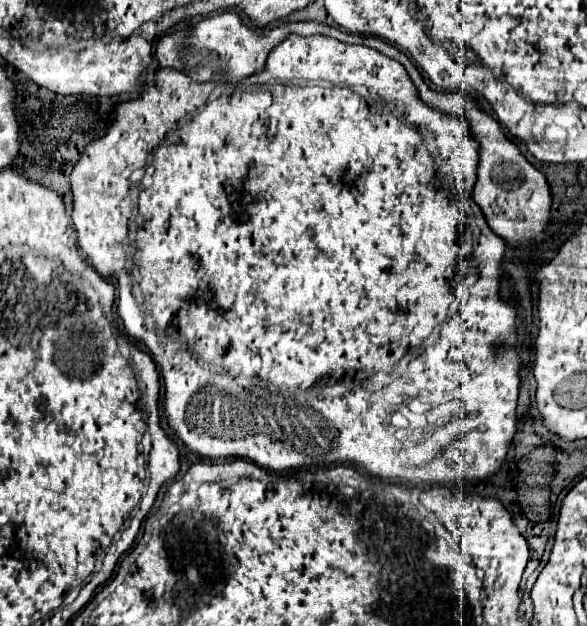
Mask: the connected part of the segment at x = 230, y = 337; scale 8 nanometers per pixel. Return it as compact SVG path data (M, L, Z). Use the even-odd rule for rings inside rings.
M292 34L292 36L288 36L288 40L284 40L284 42L282 42L282 44L278 44L278 46L276 46L276 48L274 48L274 50L272 50L272 52L270 52L270 56L268 56L268 60L266 60L266 70L264 70L264 72L260 72L260 74L254 74L254 76L250 76L250 78L246 78L246 80L244 80L244 82L242 82L242 84L238 84L238 86L240 86L240 88L252 88L252 86L258 86L258 88L254 88L254 92L248 92L248 90L234 90L234 92L232 92L232 94L224 94L224 96L220 96L220 98L218 98L218 100L214 100L214 102L208 102L208 104L206 104L206 108L204 108L204 110L196 110L196 108L198 108L198 106L202 106L202 104L204 104L204 102L206 102L206 98L208 98L208 94L210 94L210 92L212 92L212 90L214 90L214 88L212 88L212 84L192 84L192 80L190 80L190 78L188 78L188 76L184 76L184 74L182 74L182 72L176 72L176 70L170 70L170 68L162 68L162 70L158 70L158 72L156 72L156 76L154 76L154 80L156 80L156 84L154 84L154 86L150 86L150 88L146 88L146 92L142 92L142 94L140 94L140 96L138 96L138 98L134 98L134 100L128 100L128 102L122 102L122 104L118 104L118 106L116 106L116 112L114 112L114 116L112 116L112 122L110 122L110 128L108 128L108 132L106 132L106 134L104 134L104 136L102 136L102 138L100 138L100 140L96 140L96 142L92 142L92 144L88 144L88 146L86 146L86 148L84 148L84 152L82 152L82 158L80 158L80 160L78 160L78 164L76 164L76 166L74 166L74 170L72 170L72 176L70 176L70 180L72 180L72 194L74 194L74 212L72 212L72 222L74 222L74 226L76 226L76 232L78 232L78 244L80 244L80 248L82 248L82 252L84 252L84 254L86 254L86 256L88 256L88 258L90 258L90 262L92 262L92 264L94 264L94 268L96 268L96 270L98 270L98 272L100 272L100 274L102 274L102 276L110 276L110 274L116 274L116 276L112 276L112 278L116 278L116 280L117 280L117 313L118 313L118 314L119 314L119 316L120 316L120 318L121 318L121 319L122 319L122 321L123 321L123 324L124 324L124 328L125 328L125 333L126 333L126 335L127 335L127 336L128 336L128 337L130 337L130 338L131 338L131 339L132 339L132 340L140 340L140 342L142 342L142 344L144 344L144 346L146 346L146 348L148 348L148 350L150 350L150 352L152 352L152 358L154 358L154 362L156 362L156 366L158 366L158 368L160 368L160 374L162 374L162 378L164 378L164 390L166 390L166 392L164 392L164 398L166 398L166 402L164 402L164 408L166 408L166 418L168 418L168 424L170 424L170 428L172 428L172 430L174 430L174 434L176 434L176 436L178 436L178 438L180 438L180 440L182 440L182 442L184 442L184 444L186 444L186 446L188 446L188 448L190 448L190 450L192 450L192 452L196 452L196 454L202 454L202 456L208 456L208 458L228 458L228 456L236 456L236 458L248 458L248 460L252 460L252 462L256 462L256 464L260 464L260 466L264 466L264 468L270 468L270 470L288 470L288 468L300 468L300 466L330 466L330 464L338 464L338 462L340 462L340 464L352 464L352 466L354 466L354 467L355 467L355 468L356 468L356 469L357 469L357 470L358 470L358 471L359 471L359 472L360 472L360 473L362 473L362 474L365 474L365 475L367 475L367 474L369 474L369 475L370 475L370 476L372 476L372 477L377 477L377 478L384 478L384 479L388 479L388 480L399 480L399 479L400 479L400 481L402 481L402 482L405 482L405 483L408 483L408 484L411 484L411 485L416 485L416 486L422 486L422 485L438 485L438 484L448 484L448 482L456 482L456 480L462 480L462 478L474 478L474 480L484 480L484 478L488 478L488 476L492 476L492 474L494 474L494 472L498 472L498 470L500 470L500 466L502 466L502 462L504 462L504 458L506 458L506 452L508 452L508 444L510 444L510 442L512 442L512 438L514 438L514 434L516 434L516 402L518 402L518 356L516 356L516 352L514 352L514 350L512 350L512 348L506 348L506 350L504 350L504 354L502 354L502 356L496 356L496 354L494 354L494 350L496 350L496 348L494 348L494 344L496 344L496 342L498 342L498 340L500 340L500 342L504 342L504 344L510 344L510 342L514 342L514 340L516 340L516 328L514 328L514 320L516 320L516 310L514 310L514 308L512 308L512 306L510 306L510 304L508 304L508 302L502 302L502 300L500 300L500 292L498 292L498 288L500 288L500 270L502 270L502 258L504 258L504 250L506 250L506 246L504 246L504 240L502 240L502 238L500 238L500 236L498 236L498 234L488 234L488 238L484 238L484 242L480 242L480 234L478 234L478 246L480 246L480 266L476 266L476 268L478 268L478 272L480 272L480 276L478 276L478 278L480 278L480 282L478 282L478 280L477 280L477 281L476 281L476 282L475 282L475 283L474 283L474 284L472 284L472 283L464 283L464 279L462 279L462 278L464 278L464 276L466 276L466 272L470 272L470 270L472 270L472 250L474 250L474 242L472 242L472 232L470 232L470 228L468 228L468 218L466 218L466 216L464 216L464 214L462 214L462 212L460 212L460 210L458 210L458 207L459 207L459 208L460 208L460 209L462 209L462 210L463 210L463 211L465 211L465 212L467 212L467 213L469 213L469 214L470 214L470 215L471 215L471 216L472 216L472 215L474 215L474 216L476 216L476 218L480 218L480 214L482 214L482 212L481 212L481 210L480 210L480 208L479 208L479 206L478 206L478 205L477 205L477 204L475 204L475 203L474 203L474 202L473 202L473 201L472 201L472 200L470 200L470 190L472 190L472 186L474 186L474 184L475 184L475 183L476 183L476 168L478 168L478 142L476 142L476 140L474 140L474 138L468 138L468 124L466 124L466 122L464 122L464 118L458 118L458 116L454 116L454 114L440 114L440 112L436 112L436 110L432 110L432 108L428 108L428 106L426 106L426 104L424 104L424 102L422 102L422 100L420 100L420 98L418 98L418 96L416 96L416 90L414 90L414 84L412 84L412 82L410 82L410 78L408 78L408 74L406 74L406 70L404 70L404 68L402 68L402 66L398 66L398 62L396 62L396 60L392 60L392 58L388 58L388 56L384 56L384 54L380 54L380 52L376 52L376 50L372 50L372 48L368 48L368 46L352 46L352 44L342 44L342 42L336 42L336 40L334 40L334 38L326 38L326 36L308 36L308 38L302 38L302 36L296 36L296 34ZM290 82L296 82L296 84L302 84L302 86L304 86L304 84L312 84L312 82L324 82L324 84L330 84L330 86L336 86L336 88L320 88L320 86L308 86L308 88L302 88L302 86L296 86L296 84L290 84ZM338 86L366 86L366 88L368 88L368 92L370 92L370 94L374 94L374 96L380 96L380 98L382 98L382 100L384 100L384 102L386 102L386 104L394 104L394 108L396 108L396 110L400 110L400 112L402 112L402 116L404 116L404 120L406 120L406 124L412 124L412 126L416 126L416 128L420 128L420 130L426 130L426 132L428 132L428 134L430 134L430 136L432 136L432 143L426 143L426 144L427 144L427 145L426 145L426 149L427 149L427 150L428 150L428 151L429 151L429 153L430 153L430 154L432 154L432 158L434 158L434 160L432 160L432 158L430 158L430 154L428 154L428 152L426 152L426 150L424 150L424 146L422 146L422 136L420 136L420 132L418 132L418 130L416 130L416 128L412 128L412 126L406 126L406 124L404 124L404 122L402 122L402 120L400 120L400 118L396 118L396 112L392 112L392 110L390 110L390 108L388 108L388 106L386 106L386 104L382 104L382 102L380 102L380 100L376 100L376 102L372 102L372 100L368 100L368 98L364 98L364 96L360 96L360 94L354 94L354 92L352 92L352 90L350 90L350 88L338 88ZM150 154L152 154L152 160L150 160L150 164L148 164L148 166L146 166L146 176L144 176L144 178L142 178L142 182L140 182L140 186L138 186L138 188L140 188L140 190L138 190L138 212L140 212L140 216L142 216L142 222L144 222L144 228L142 228L142 226L140 226L140 228L138 228L138 232L136 232L136 246L134 246L134 254L136 254L136 258L138 258L138 260L136 260L136 258L135 258L135 257L134 257L134 255L131 255L131 254L129 254L129 253L128 253L128 252L127 252L127 251L125 251L125 250L124 250L124 245L125 245L125 244L127 244L127 245L129 245L129 246L132 246L132 242L131 242L131 241L130 241L130 240L129 240L129 238L128 238L128 218L130 218L130 212L132 212L132 204L130 204L130 206L124 206L124 210L122 210L122 204L126 204L126 202L130 202L130 198L128 198L128 196L130 196L130 180L128 180L128 178L130 178L130 174L132 174L132 170L138 170L138 168L144 168L144 164L146 164L146 162L148 162L148 158L150 158ZM436 173L437 173L437 174L438 174L438 175L439 175L439 176L441 176L441 178L443 178L443 177L444 177L444 178L445 178L445 177L446 177L446 178L448 178L448 180L450 180L450 186L452 186L452 188L454 188L454 190L456 190L456 194L458 194L458 195L457 195L457 200L458 200L458 203L457 203L457 206L456 206L456 202L454 202L454 200L450 200L450 198L446 198L446 194L444 194L444 192L442 192L442 190L438 190L438 188L436 188L436 186L434 186L434 176L436 176ZM358 174L360 174L360 178L362 178L362 180L360 180L360 184L356 184L356 178L358 178ZM242 186L244 186L244 190L242 190L242 194L234 194L234 192L236 192L236 190L238 190L238 188L242 188ZM135 260L136 260L136 266L138 266L138 272L140 272L140 290L142 290L142 294L144 294L144 308L146 308L146 310L148 310L148 312L150 312L150 314L152 314L152 316L154 316L154 320L156 320L156 324L158 324L158 326L160 326L160 330L164 330L164 332L166 332L166 334L168 334L168 338L162 338L162 336L158 336L158 334L156 334L156 332L152 332L152 330L148 330L148 328L146 328L146 310L144 310L144 308L142 308L142 306L138 306L138 305L136 305L136 301L135 301L135 299L134 299L134 297L133 297L133 295L132 295L132 287L133 287L133 284L132 284L132 283L133 283L133 279L132 279L132 275L131 275L131 272L132 272L132 270L133 270L133 268L134 268L134 266L135 266ZM278 268L280 268L280 286L276 286L276 270L278 270ZM292 332L302 332L302 334L298 334L298 346L294 346L294 334L292 334ZM424 340L429 340L429 346L426 346L426 348L424 348L424 347L423 347L423 345L422 345L422 342L424 342ZM368 377L372 377L372 389L371 389L371 388L370 388L370 386L366 386L366 384L362 384L362 386L360 386L360 388L354 388L354 390L350 390L350 392L345 392L345 393L344 393L344 394L342 394L342 396L338 396L338 395L337 395L337 389L339 389L339 387L340 387L340 386L341 386L341 383L340 383L340 382L342 382L342 384L358 384L358 382L362 382L362 381L365 381L365 380L368 380L368 379L369 379L369 378L368 378Z

